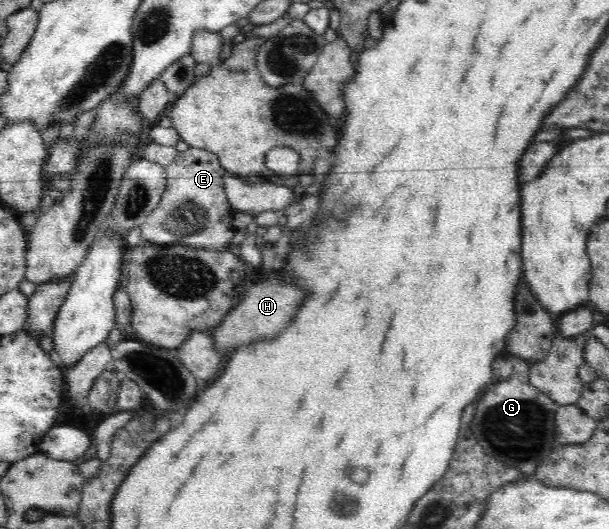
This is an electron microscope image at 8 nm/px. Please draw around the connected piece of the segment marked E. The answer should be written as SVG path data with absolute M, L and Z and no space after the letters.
M190 146L178 152L174 162L164 166L167 185L160 205L141 227L144 241L156 245L180 245L195 249L226 251L239 231L232 226L236 211L230 207L224 192L227 170L209 150Z

